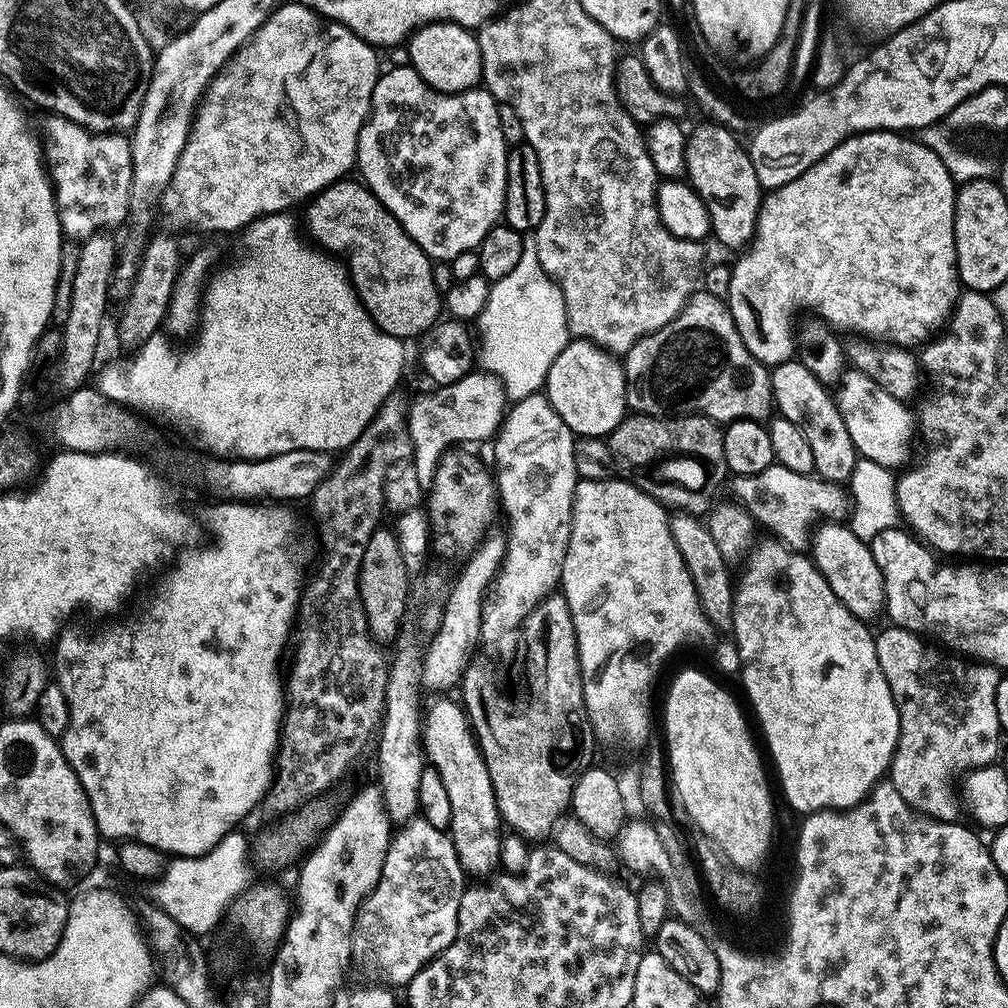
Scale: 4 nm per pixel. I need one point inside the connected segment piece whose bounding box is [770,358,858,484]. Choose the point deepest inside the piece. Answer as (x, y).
(798, 397)

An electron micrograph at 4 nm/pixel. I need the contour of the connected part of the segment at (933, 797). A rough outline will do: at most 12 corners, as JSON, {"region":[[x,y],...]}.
{"region":[[905,628],[874,639],[898,706],[892,785],[959,821],[1000,752],[1001,669]]}

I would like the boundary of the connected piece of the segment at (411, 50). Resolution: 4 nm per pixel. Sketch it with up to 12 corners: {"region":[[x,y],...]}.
{"region":[[425,24],[407,63],[434,90],[481,83],[479,39],[460,24]]}

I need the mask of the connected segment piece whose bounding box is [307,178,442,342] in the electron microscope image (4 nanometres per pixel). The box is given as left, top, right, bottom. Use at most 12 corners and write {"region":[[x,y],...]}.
{"region":[[368,185],[311,197],[321,249],[355,296],[408,342],[442,316],[433,261]]}

